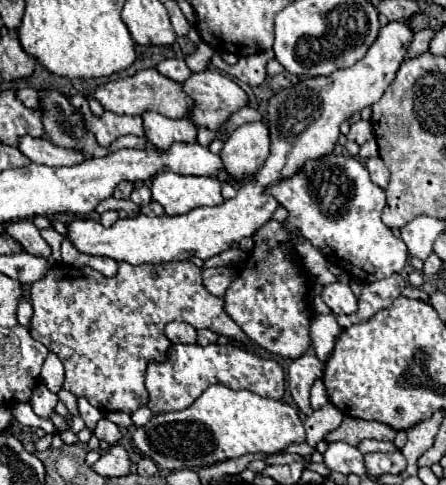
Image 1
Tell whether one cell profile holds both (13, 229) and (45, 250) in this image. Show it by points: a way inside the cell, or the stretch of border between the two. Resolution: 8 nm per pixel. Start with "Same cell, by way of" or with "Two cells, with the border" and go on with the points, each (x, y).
Same cell, by way of (31, 232)

